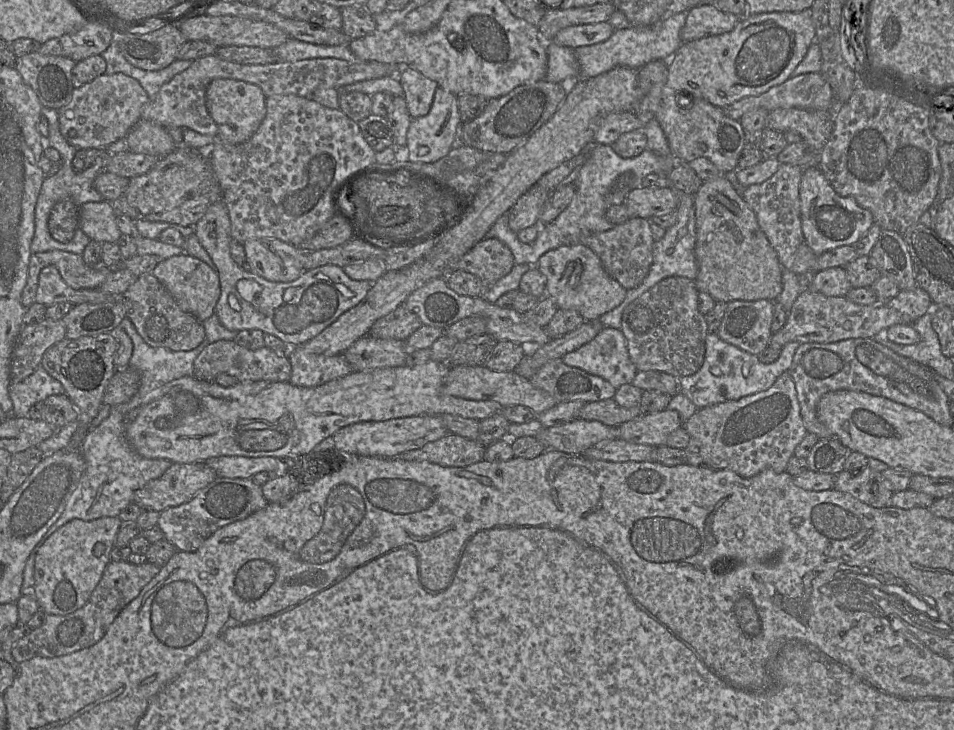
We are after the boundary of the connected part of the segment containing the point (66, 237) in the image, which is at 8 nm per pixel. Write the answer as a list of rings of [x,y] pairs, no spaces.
[[[69,198],[58,201],[51,209],[49,232],[60,242],[70,241],[80,225],[80,207]]]

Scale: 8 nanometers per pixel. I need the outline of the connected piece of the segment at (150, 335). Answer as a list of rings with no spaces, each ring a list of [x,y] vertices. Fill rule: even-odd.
[[[143,273],[122,294],[126,317],[138,334],[151,347],[163,347],[172,351],[190,351],[205,339],[203,322],[184,312],[165,286],[152,274]]]

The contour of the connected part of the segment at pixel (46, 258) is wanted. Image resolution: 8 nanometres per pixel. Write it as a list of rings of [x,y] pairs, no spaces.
[[[53,249],[32,253],[27,283],[21,296],[21,302],[25,308],[36,302],[39,275],[41,270],[48,265],[56,266],[63,280],[76,290],[99,288],[106,281],[111,271],[111,268],[104,264],[91,268],[85,264],[82,255],[69,251]]]

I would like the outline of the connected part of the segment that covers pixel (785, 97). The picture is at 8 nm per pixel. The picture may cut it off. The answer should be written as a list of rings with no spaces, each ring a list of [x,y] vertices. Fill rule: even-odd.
[[[814,72],[791,77],[784,83],[770,88],[761,95],[745,97],[722,109],[726,116],[739,121],[743,115],[758,108],[765,108],[769,112],[778,108],[829,110],[832,104],[833,94],[831,86],[820,72]]]

